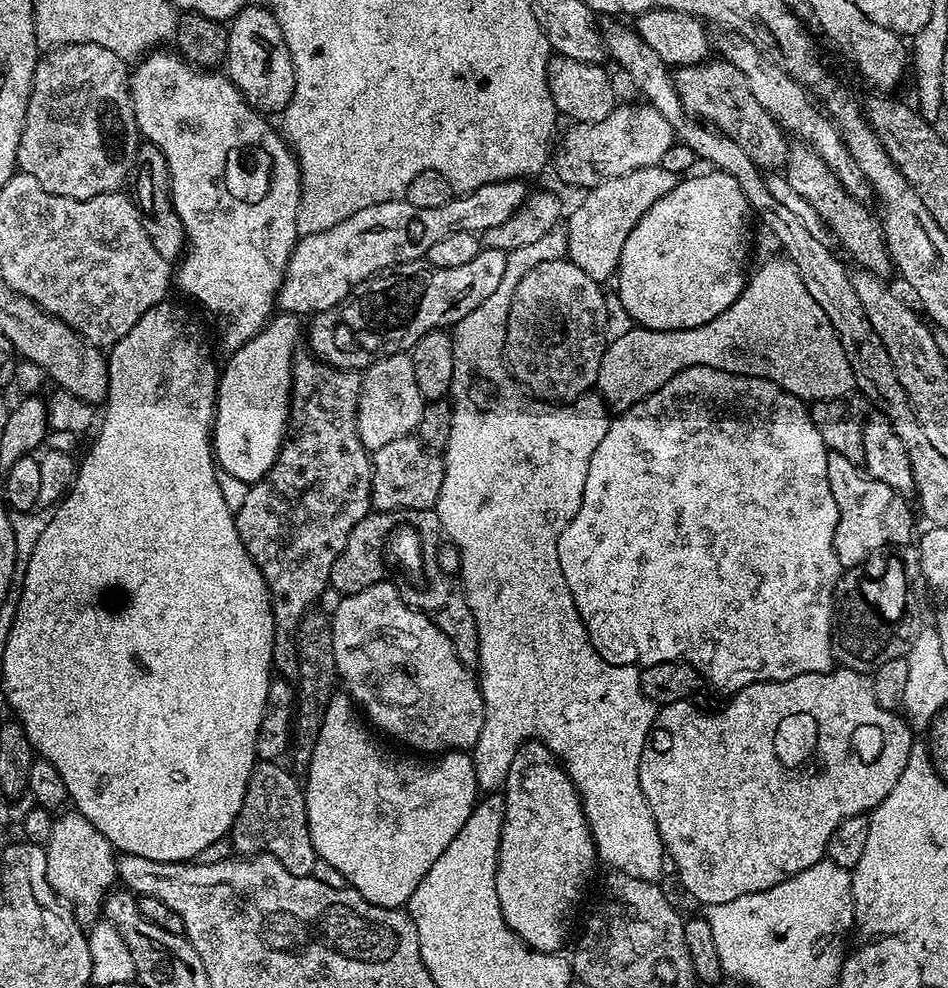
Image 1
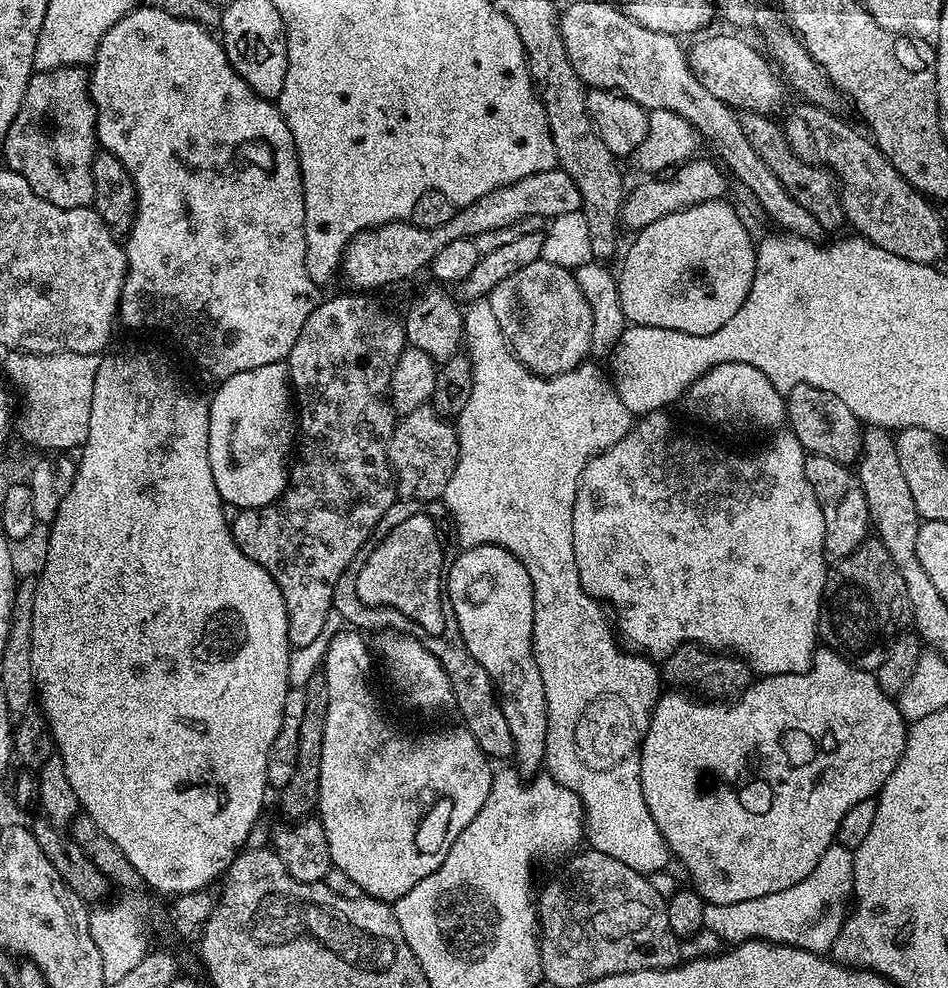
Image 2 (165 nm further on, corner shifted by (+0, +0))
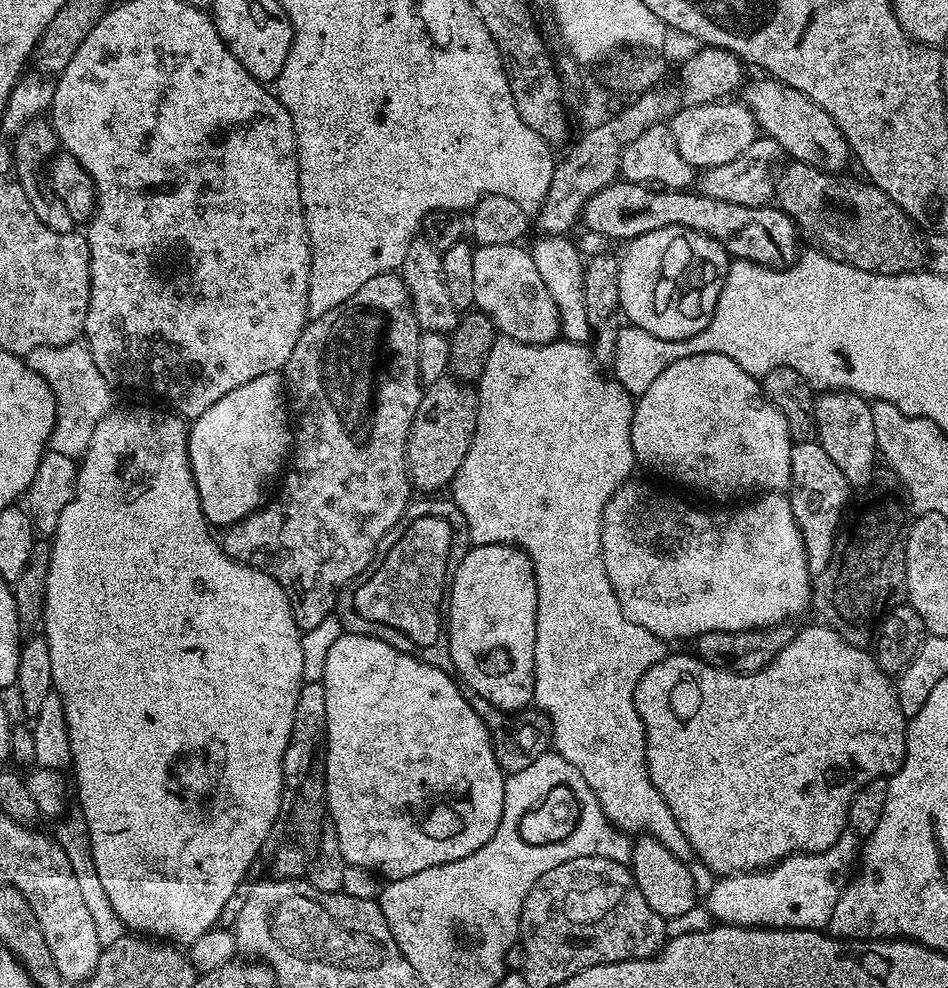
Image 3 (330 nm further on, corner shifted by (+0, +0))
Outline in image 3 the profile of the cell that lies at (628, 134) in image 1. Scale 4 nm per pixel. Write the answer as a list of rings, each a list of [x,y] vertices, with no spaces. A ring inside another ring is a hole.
[[[717,102],[699,104],[676,112],[670,117],[670,127],[678,154],[690,162],[693,170],[722,166],[722,162],[734,162],[758,138],[756,119],[751,110],[742,102]]]

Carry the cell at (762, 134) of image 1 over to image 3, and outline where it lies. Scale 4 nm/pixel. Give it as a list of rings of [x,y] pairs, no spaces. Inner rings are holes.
[[[792,160],[791,162],[788,162],[788,165],[786,165],[784,169],[782,168],[783,167],[781,167],[774,176],[775,203],[783,210],[784,213],[787,214],[788,217],[790,217],[791,220],[793,220],[793,222],[796,223],[797,233],[799,233],[799,235],[803,237],[807,243],[809,240],[809,242],[812,243],[809,245],[811,245],[815,251],[826,254],[831,258],[831,260],[837,260],[843,264],[854,266],[858,270],[870,270],[871,272],[877,272],[878,274],[894,274],[895,276],[902,274],[903,272],[915,272],[925,263],[926,248],[922,243],[922,236],[920,240],[919,234],[916,233],[918,228],[912,217],[906,215],[904,211],[901,210],[901,208],[898,207],[896,203],[882,191],[882,189],[877,188],[875,184],[871,182],[863,182],[864,184],[859,184],[856,180],[843,180],[843,175],[824,172],[820,168],[815,168],[809,164],[804,164],[801,160]]]

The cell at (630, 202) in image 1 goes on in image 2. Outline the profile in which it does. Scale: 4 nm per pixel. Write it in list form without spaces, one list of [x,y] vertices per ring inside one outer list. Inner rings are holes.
[[[693,158],[687,164],[681,164],[671,174],[665,175],[663,178],[648,178],[645,184],[640,184],[636,189],[627,193],[624,210],[622,213],[622,224],[625,229],[639,230],[650,226],[650,222],[658,222],[658,218],[666,218],[666,214],[674,214],[686,210],[690,206],[698,206],[702,202],[710,202],[711,200],[725,199],[729,194],[728,180],[730,184],[730,176],[727,171],[715,159],[700,160],[701,158]]]

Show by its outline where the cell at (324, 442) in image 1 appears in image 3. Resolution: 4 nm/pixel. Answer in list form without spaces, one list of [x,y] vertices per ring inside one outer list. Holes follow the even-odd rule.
[[[396,272],[378,274],[370,278],[370,282],[366,282],[366,286],[362,286],[355,294],[350,294],[350,298],[342,302],[342,306],[334,306],[334,310],[326,310],[326,314],[311,317],[298,338],[298,346],[294,346],[294,351],[290,353],[290,358],[282,369],[286,396],[290,401],[290,416],[294,421],[296,433],[294,451],[290,456],[290,467],[282,476],[284,485],[280,488],[280,497],[277,500],[269,499],[267,503],[251,512],[246,518],[242,518],[237,524],[227,525],[225,532],[228,533],[222,536],[222,547],[230,558],[270,574],[270,578],[274,578],[274,582],[282,586],[292,607],[294,622],[300,627],[301,633],[314,630],[314,626],[318,626],[322,618],[333,615],[336,600],[340,597],[342,588],[356,575],[362,574],[368,564],[376,559],[378,542],[382,542],[382,534],[386,534],[390,526],[401,523],[405,519],[404,511],[408,508],[408,499],[414,496],[412,479],[408,477],[407,450],[410,426],[420,405],[422,391],[418,374],[418,338],[421,331],[414,318],[412,299],[402,277]]]

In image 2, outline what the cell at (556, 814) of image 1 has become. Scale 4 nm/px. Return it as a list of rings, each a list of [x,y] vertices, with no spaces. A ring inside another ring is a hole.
[[[487,544],[486,546],[474,546],[473,548],[463,549],[457,555],[456,560],[446,568],[446,600],[453,610],[454,618],[458,622],[458,630],[462,642],[466,642],[466,650],[470,650],[470,654],[474,658],[474,662],[478,662],[478,666],[482,666],[486,670],[486,674],[492,680],[494,691],[500,701],[500,709],[502,714],[506,714],[506,723],[510,725],[510,735],[514,737],[514,764],[521,773],[536,774],[544,768],[544,755],[546,754],[546,734],[548,733],[548,707],[546,706],[546,686],[542,686],[542,674],[538,674],[538,662],[532,653],[532,631],[534,630],[534,590],[530,582],[530,574],[526,574],[526,566],[522,566],[522,562],[518,562],[518,558],[514,558],[514,554],[507,552],[502,546],[494,546]]]

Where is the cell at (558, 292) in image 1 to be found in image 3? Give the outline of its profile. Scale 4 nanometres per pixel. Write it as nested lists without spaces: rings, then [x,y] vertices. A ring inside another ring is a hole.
[[[520,244],[479,246],[474,251],[474,306],[495,322],[497,331],[528,345],[548,344],[561,335],[557,304],[534,266],[534,255]]]

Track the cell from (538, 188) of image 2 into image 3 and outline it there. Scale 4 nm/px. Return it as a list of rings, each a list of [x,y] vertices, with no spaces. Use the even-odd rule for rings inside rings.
[[[617,178],[610,186],[598,190],[598,194],[588,199],[582,213],[582,224],[587,231],[602,234],[609,242],[627,242],[642,234],[650,234],[650,230],[682,226],[718,241],[728,251],[729,257],[749,260],[767,268],[787,268],[802,251],[802,240],[797,233],[796,223],[778,206],[738,206],[734,202],[718,202],[718,198],[703,196],[699,190],[657,190],[647,184],[631,184],[623,178]]]

